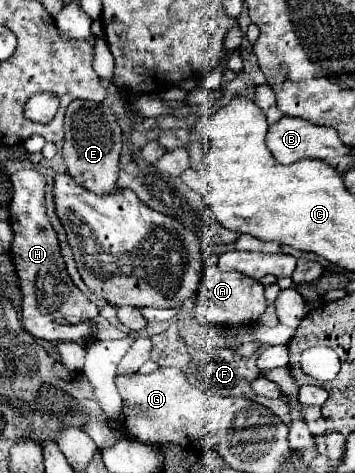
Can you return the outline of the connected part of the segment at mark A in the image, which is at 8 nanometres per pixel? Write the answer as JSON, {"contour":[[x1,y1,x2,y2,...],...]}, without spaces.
{"contour":[[204,249,204,273,202,283,196,299,196,315,200,321,214,323,214,325,236,325,236,323,256,323,266,309,264,301,264,287,254,279,246,277,240,271,220,271,216,267,216,251]]}

